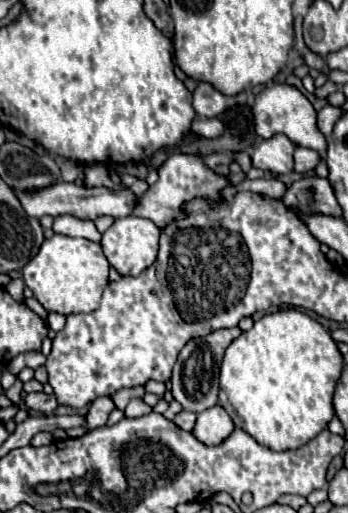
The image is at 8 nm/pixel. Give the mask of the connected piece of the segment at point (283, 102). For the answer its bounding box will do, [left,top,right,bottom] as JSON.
[251,84,327,154]

